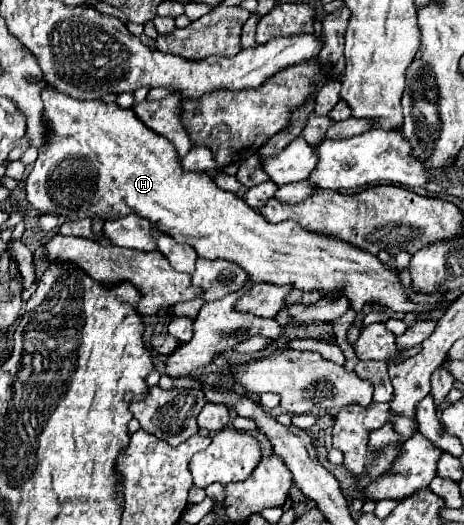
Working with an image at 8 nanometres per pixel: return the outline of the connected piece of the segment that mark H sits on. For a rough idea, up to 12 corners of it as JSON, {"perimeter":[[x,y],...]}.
{"perimeter":[[41,98],[26,180],[68,220],[148,218],[252,282],[446,306],[340,238],[270,224],[116,102]]}

